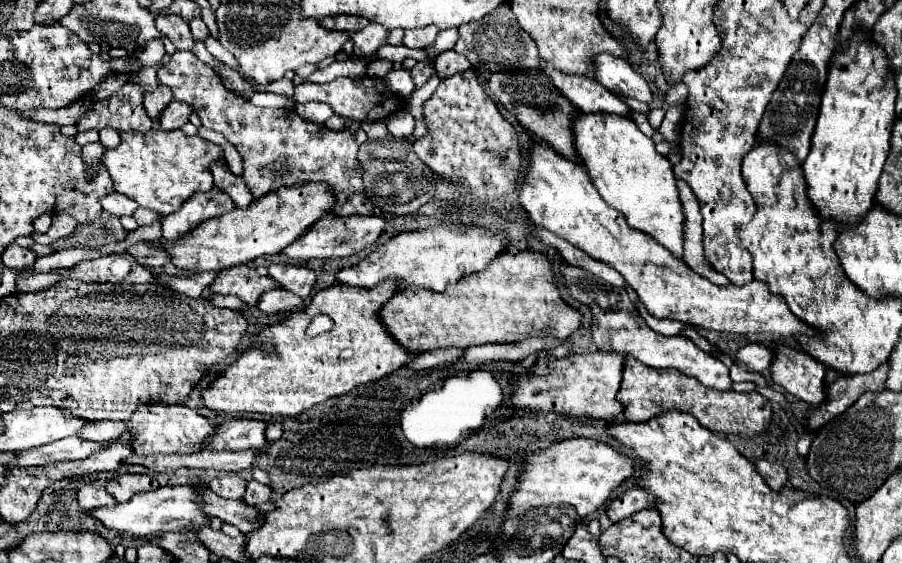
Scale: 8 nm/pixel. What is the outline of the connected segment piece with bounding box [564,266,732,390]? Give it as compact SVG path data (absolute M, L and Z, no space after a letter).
M574 266L564 268L564 280L566 280L566 286L572 288L572 296L578 302L592 306L592 314L594 314L592 338L594 338L594 344L598 346L598 350L604 350L604 352L614 350L614 352L630 354L636 360L640 360L642 364L646 364L646 366L652 366L652 368L676 368L676 370L692 376L692 378L696 378L702 384L708 384L712 388L732 390L732 380L730 380L728 368L724 366L722 360L718 360L718 358L710 356L708 352L700 350L686 336L662 336L662 334L654 332L642 320L642 316L636 312L636 308L632 306L626 290L604 284L598 278L594 278L590 272L574 268Z

